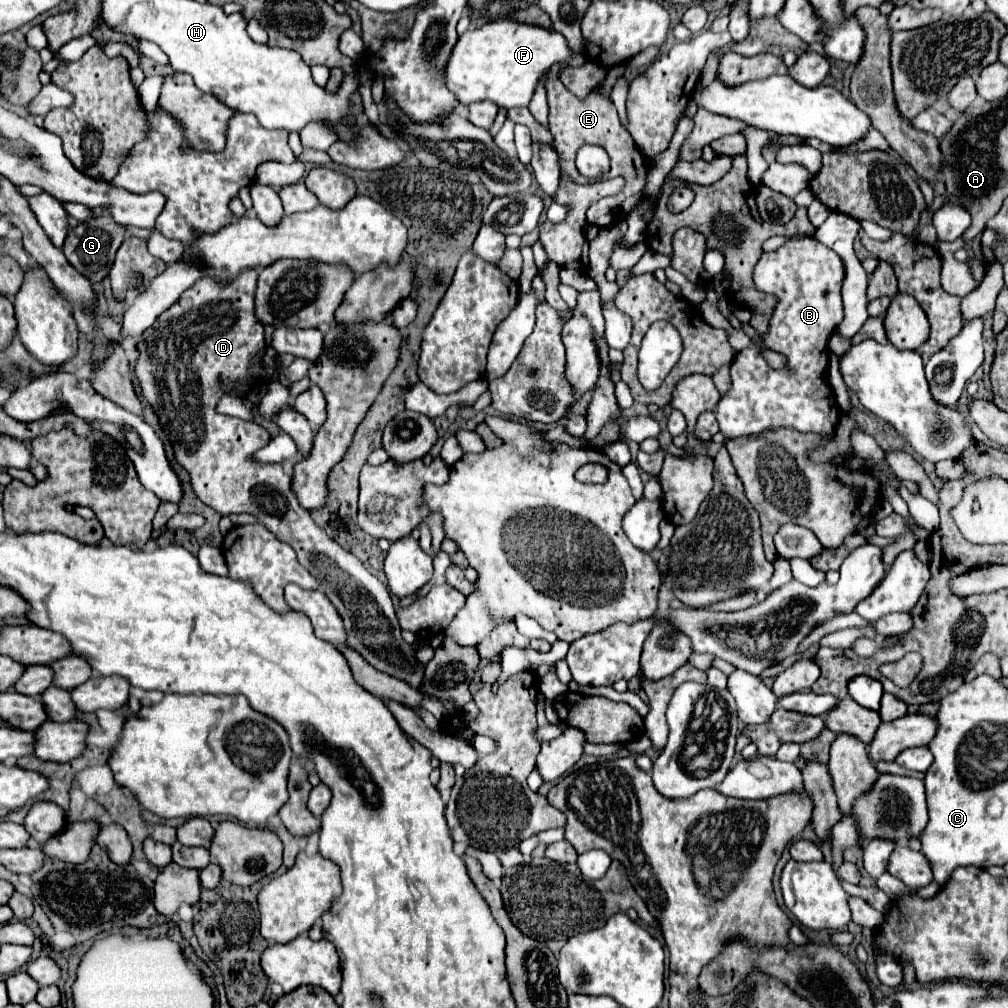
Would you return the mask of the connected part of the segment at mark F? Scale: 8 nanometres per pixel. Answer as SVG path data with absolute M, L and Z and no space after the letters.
M498 19L482 23L480 27L470 27L456 43L452 57L446 65L446 85L456 93L462 105L472 101L490 99L498 107L528 107L536 85L552 63L562 63L569 67L583 65L586 58L574 53L563 35L554 29L524 25L510 19Z

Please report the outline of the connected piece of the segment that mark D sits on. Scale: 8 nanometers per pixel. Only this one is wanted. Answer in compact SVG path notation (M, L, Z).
M244 269L228 285L220 285L212 275L206 275L156 319L156 325L144 333L136 363L144 397L152 403L164 433L174 445L176 461L190 473L196 495L220 515L254 515L276 537L290 543L300 565L320 581L318 589L326 593L342 615L348 645L378 671L418 689L424 665L418 663L416 651L400 635L402 629L384 583L312 521L310 513L298 503L282 465L268 465L268 469L252 469L248 465L248 457L270 441L268 431L214 411L218 399L224 395L220 387L236 379L246 379L254 355L264 353L266 347L264 327L254 315L256 279L256 269Z

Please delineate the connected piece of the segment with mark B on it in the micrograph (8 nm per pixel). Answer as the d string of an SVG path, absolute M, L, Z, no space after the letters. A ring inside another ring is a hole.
M814 237L788 239L776 251L760 257L754 267L756 289L772 293L780 301L772 311L768 333L752 339L752 345L734 357L732 387L716 405L716 419L726 437L750 437L780 427L818 433L826 439L832 437L842 413L834 403L826 375L828 337L844 317L840 297L842 279L844 265L840 257ZM764 349L784 355L786 367L774 371L762 355Z

